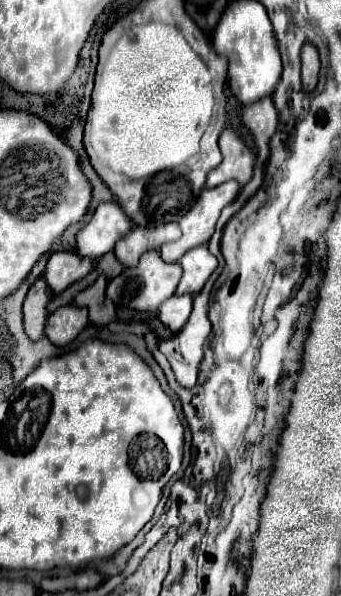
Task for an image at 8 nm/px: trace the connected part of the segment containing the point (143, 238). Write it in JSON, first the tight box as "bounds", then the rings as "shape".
{"bounds":[115,223,181,267],"shape":[[[177,223],[171,225],[159,225],[159,229],[143,229],[133,227],[127,237],[119,239],[115,245],[115,257],[125,267],[135,267],[139,263],[139,257],[149,249],[161,249],[163,243],[175,241],[181,237],[181,229]]]}

